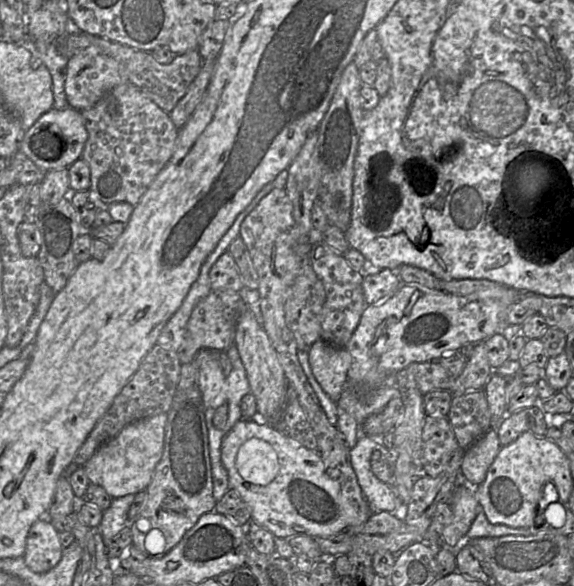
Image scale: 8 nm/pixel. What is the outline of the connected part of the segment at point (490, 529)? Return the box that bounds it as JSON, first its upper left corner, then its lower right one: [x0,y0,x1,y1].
[467,506,552,539]

